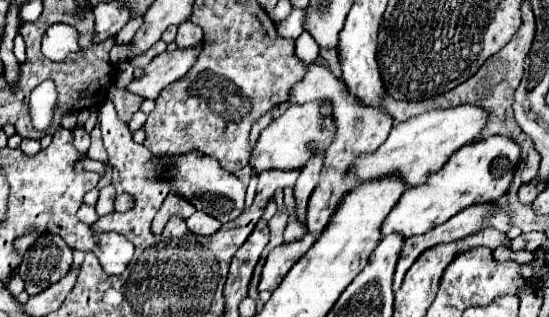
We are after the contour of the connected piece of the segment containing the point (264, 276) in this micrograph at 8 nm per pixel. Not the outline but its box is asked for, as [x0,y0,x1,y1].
[257,234,317,292]

